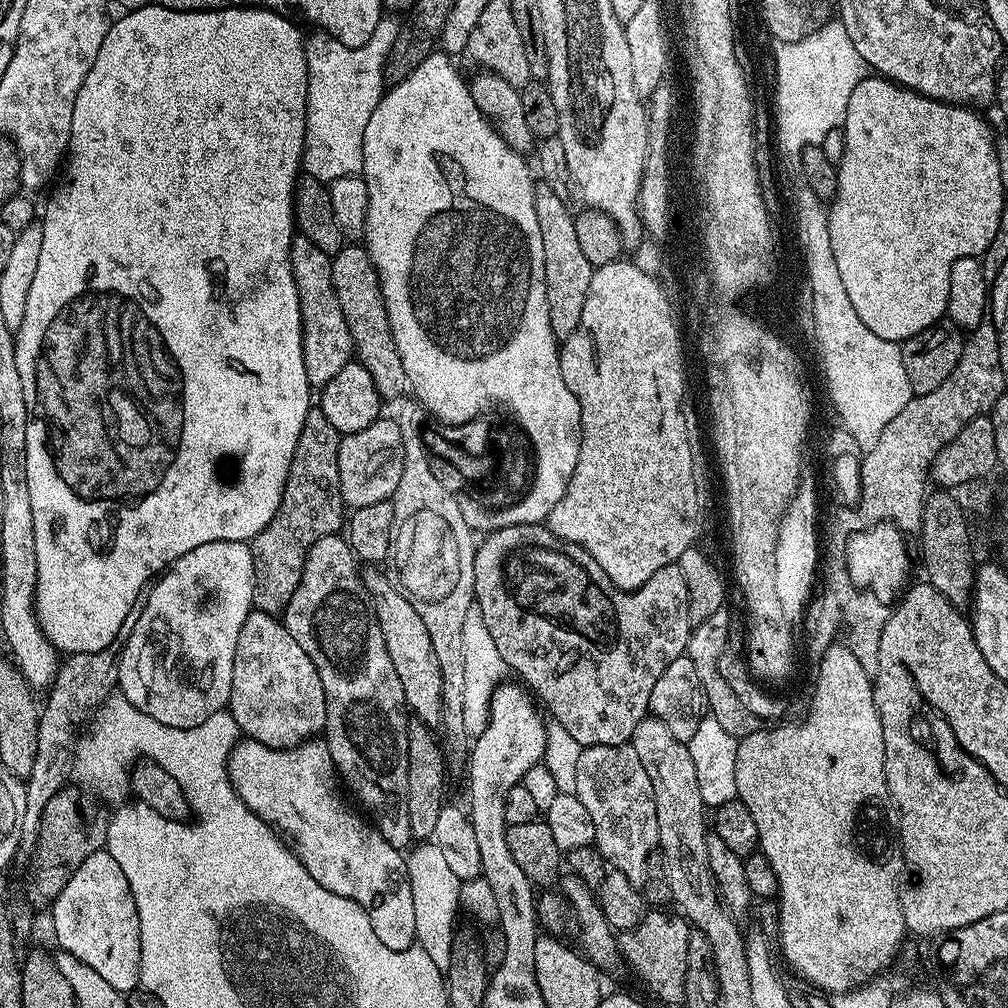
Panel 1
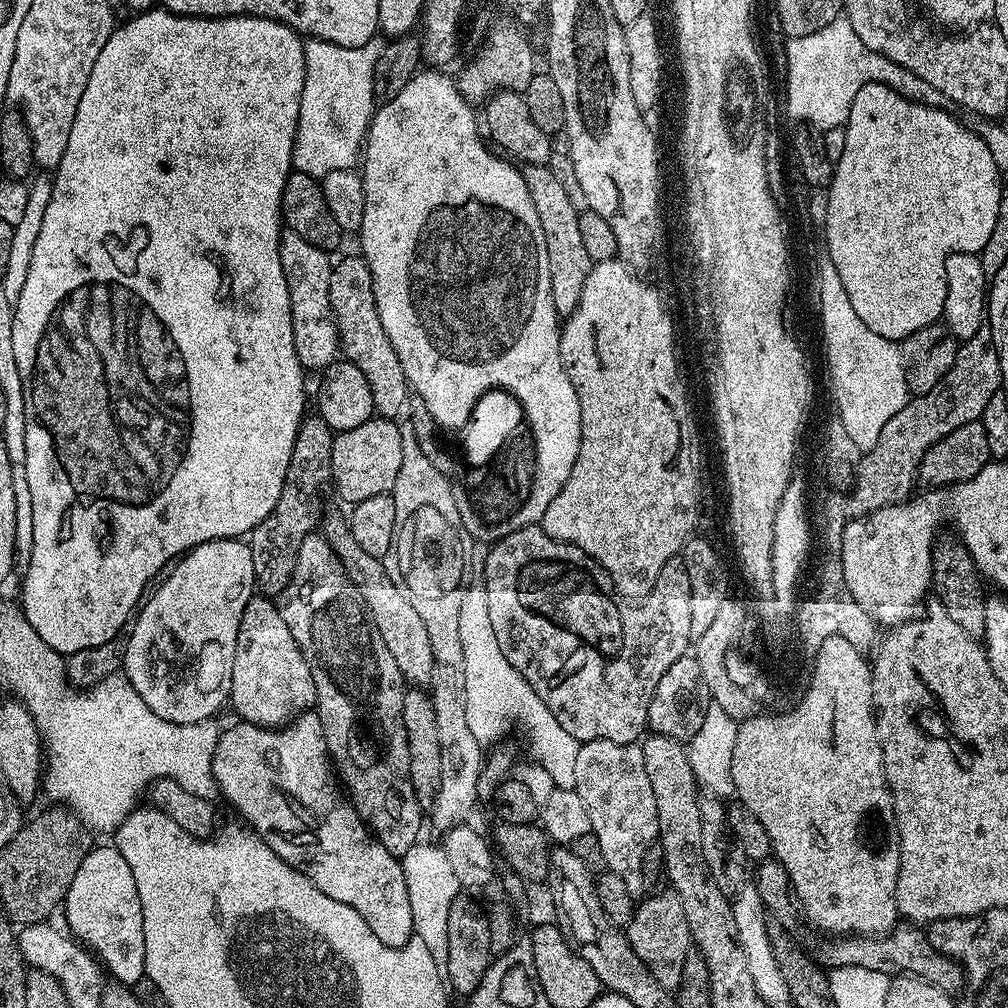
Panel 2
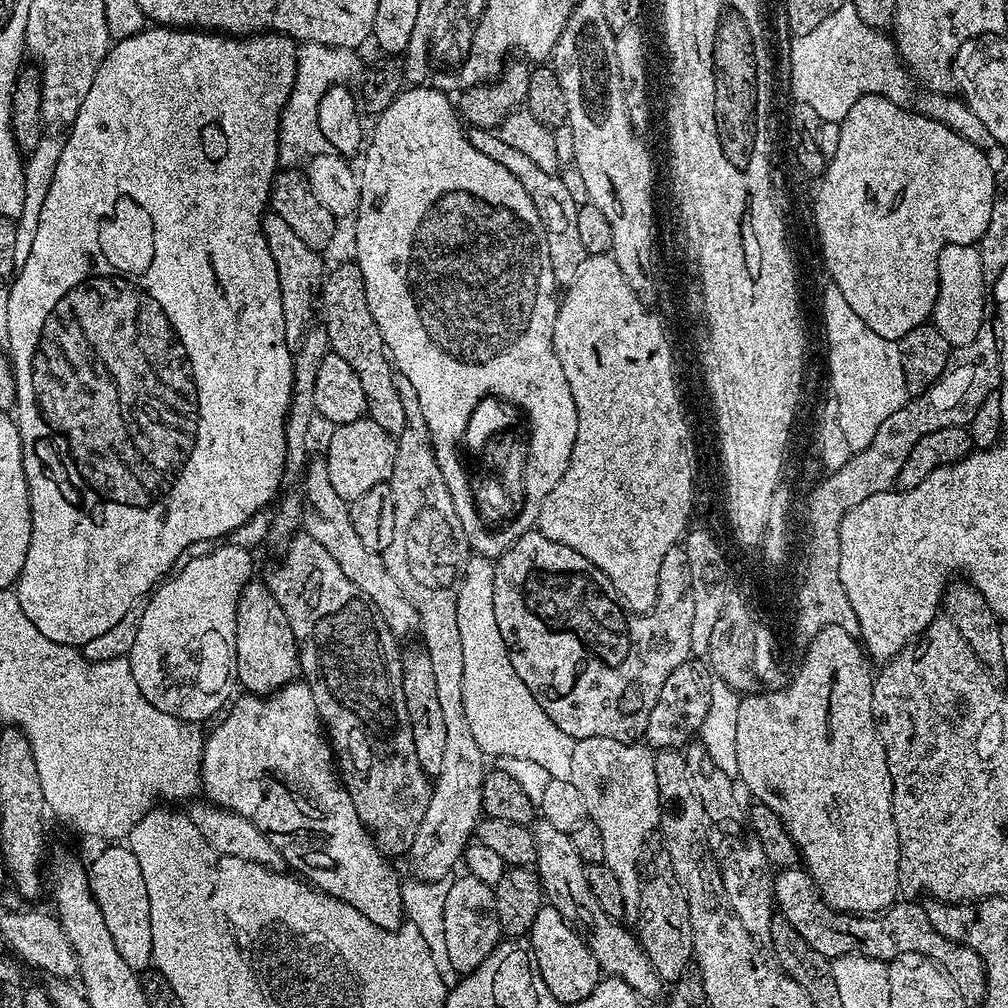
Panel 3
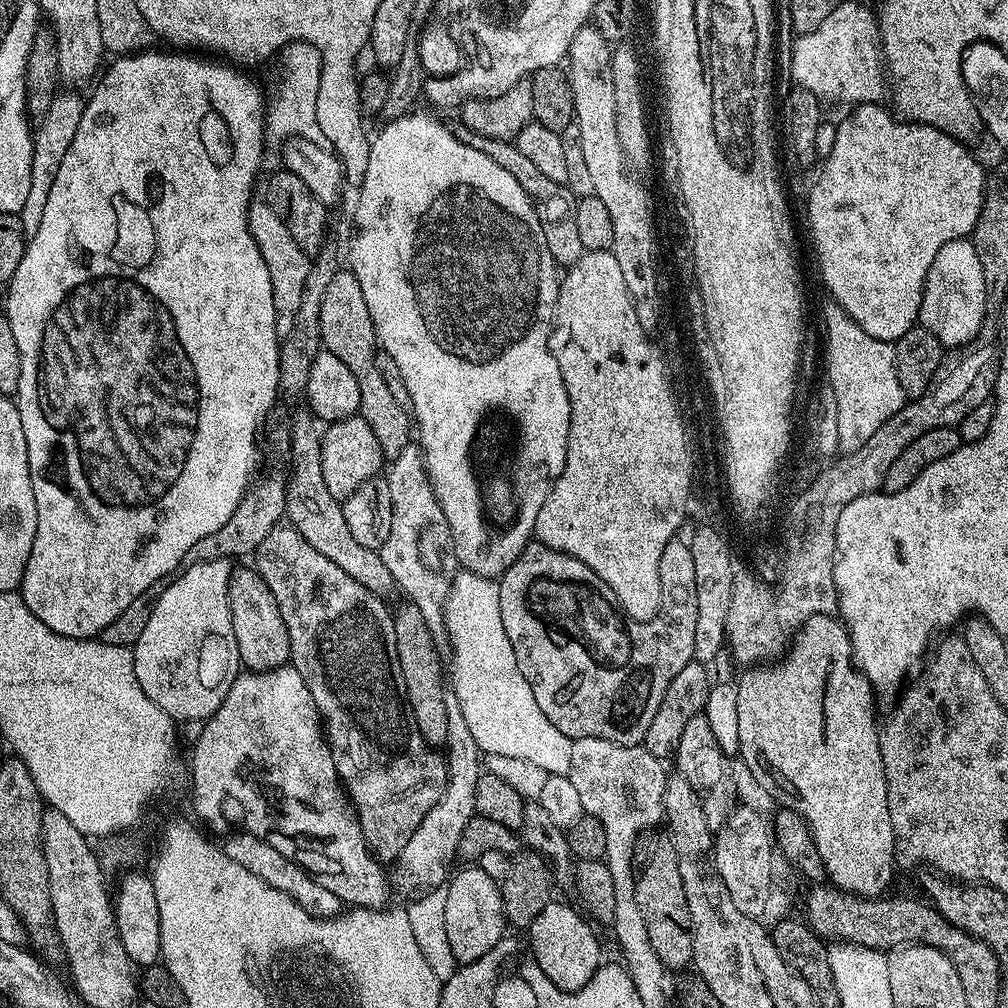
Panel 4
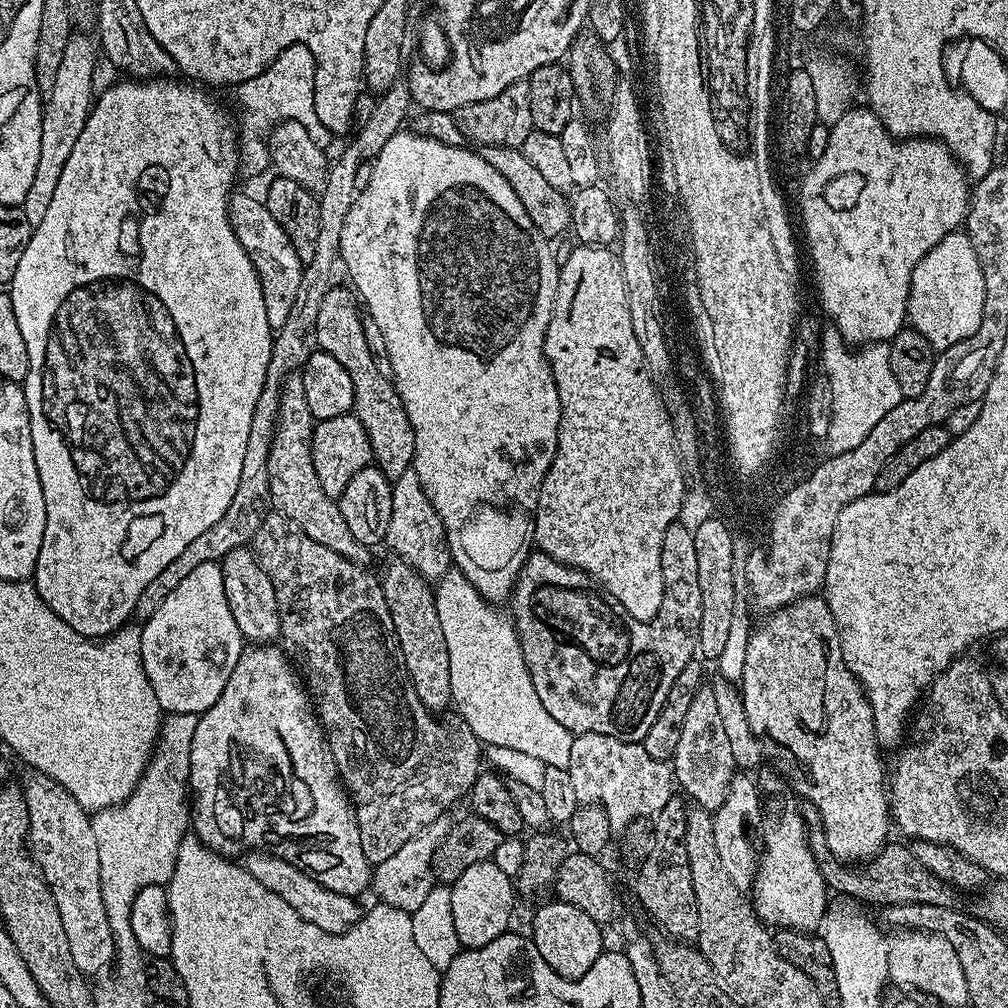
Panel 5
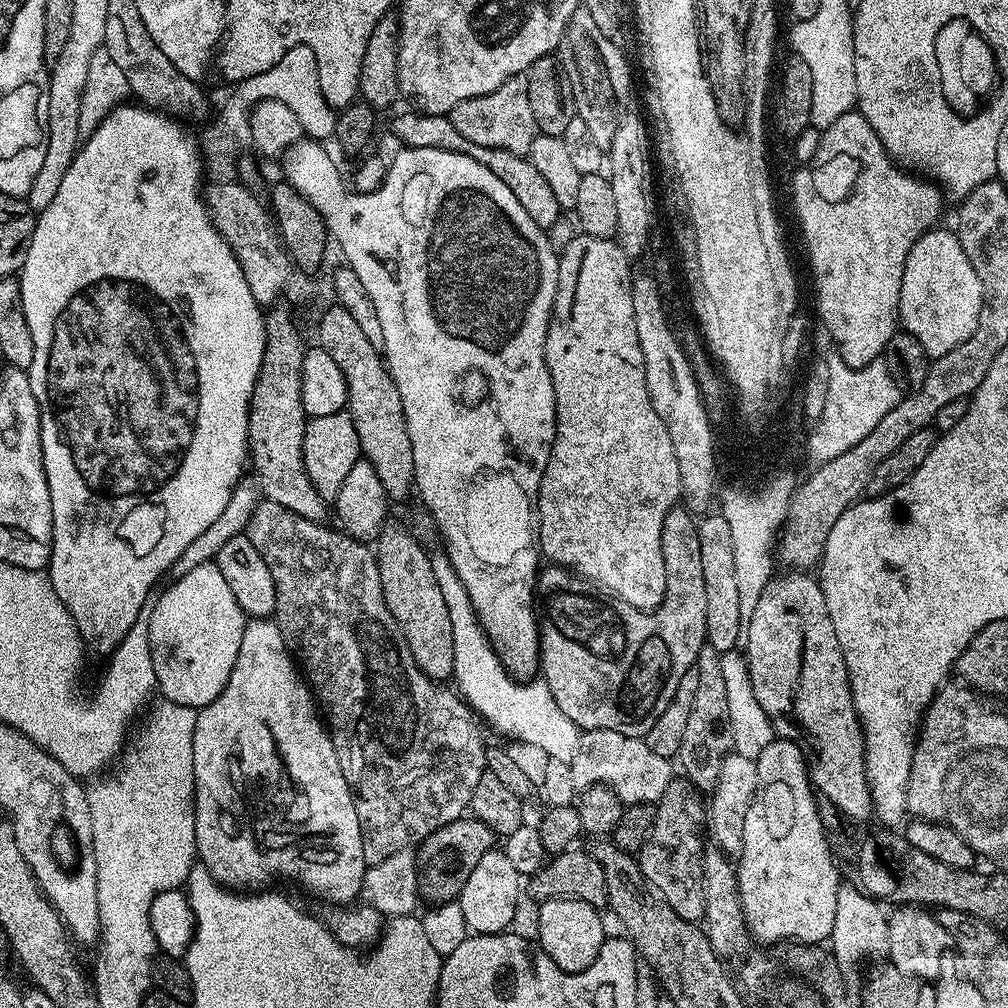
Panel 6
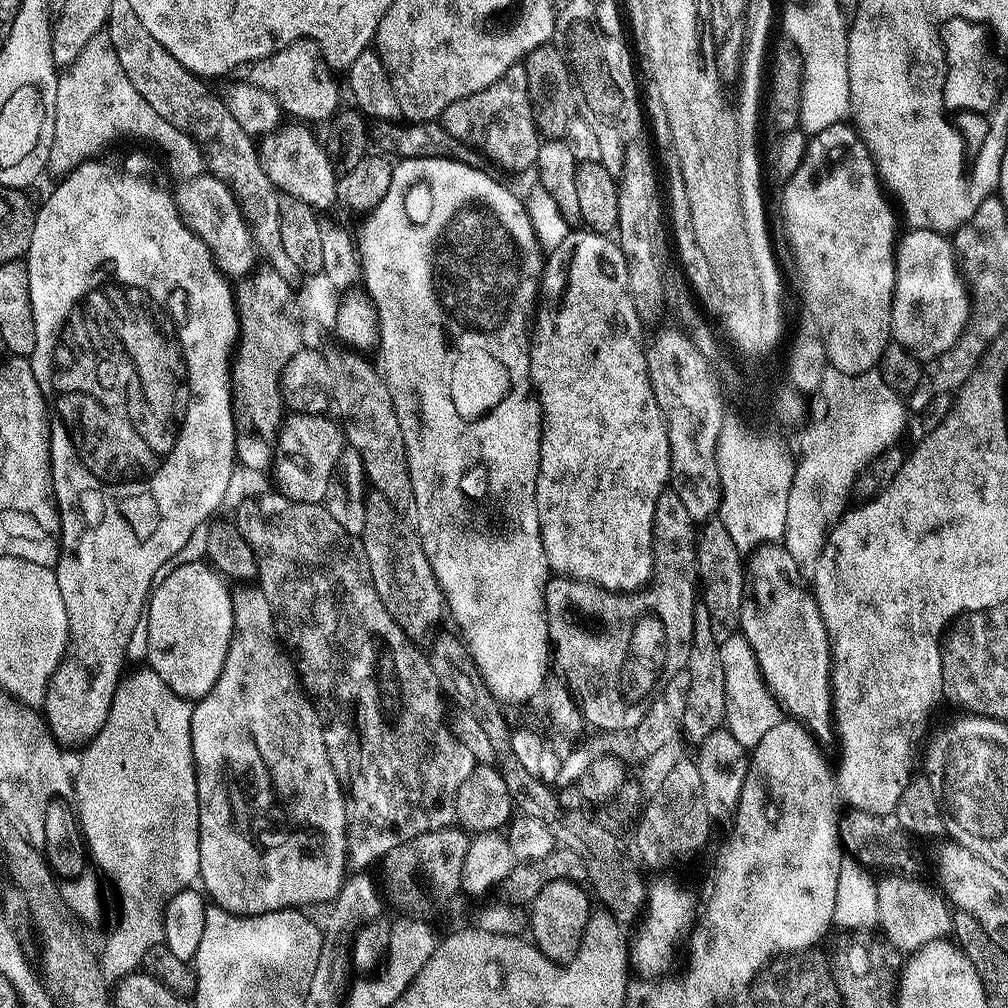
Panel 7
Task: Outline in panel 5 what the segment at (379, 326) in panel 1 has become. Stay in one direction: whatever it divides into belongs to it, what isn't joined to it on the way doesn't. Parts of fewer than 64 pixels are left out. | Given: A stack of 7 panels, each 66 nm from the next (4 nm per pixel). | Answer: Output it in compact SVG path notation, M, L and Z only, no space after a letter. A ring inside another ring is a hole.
M329 287L328 293L322 298L322 307L318 310L316 342L319 351L342 362L346 374L350 374L350 382L354 382L354 415L358 422L362 422L366 438L370 438L375 467L380 468L388 480L394 481L411 469L414 458L414 430L410 426L410 418L404 409L402 398L396 393L395 383L383 377L370 358L363 334L364 319L361 305L351 287Z

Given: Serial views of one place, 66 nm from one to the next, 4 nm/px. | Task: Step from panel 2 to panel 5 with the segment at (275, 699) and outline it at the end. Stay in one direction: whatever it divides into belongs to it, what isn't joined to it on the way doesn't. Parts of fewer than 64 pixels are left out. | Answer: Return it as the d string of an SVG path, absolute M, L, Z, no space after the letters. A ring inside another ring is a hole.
M248 546L230 550L230 554L219 561L219 566L224 575L222 586L226 590L226 602L230 602L230 614L234 614L234 622L238 622L245 641L256 646L271 645L280 634L278 598L274 594L274 582L270 582L266 570L262 570L255 551Z

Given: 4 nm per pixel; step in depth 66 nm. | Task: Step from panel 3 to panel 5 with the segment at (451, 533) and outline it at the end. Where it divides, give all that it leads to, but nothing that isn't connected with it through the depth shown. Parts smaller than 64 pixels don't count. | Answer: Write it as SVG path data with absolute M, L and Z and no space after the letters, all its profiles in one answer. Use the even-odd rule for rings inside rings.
M411 470L392 481L392 509L386 544L396 551L395 555L399 559L429 582L438 581L452 564L448 535L442 526L442 518L438 510L434 510L430 498L426 498L426 490L422 490L418 474ZM440 817L423 827L419 834L410 839L385 862L375 865L372 879L370 881L371 891L376 892L376 897L381 903L394 906L403 912L411 914L429 897L436 884L436 874L434 871L434 861L440 844L448 835L450 827L449 821L445 817Z

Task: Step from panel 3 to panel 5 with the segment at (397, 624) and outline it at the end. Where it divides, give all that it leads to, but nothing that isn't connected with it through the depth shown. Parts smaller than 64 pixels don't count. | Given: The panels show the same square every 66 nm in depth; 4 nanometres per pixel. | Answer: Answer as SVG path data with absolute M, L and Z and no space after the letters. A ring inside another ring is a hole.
M303 375L287 376L283 386L278 389L278 399L280 405L276 415L276 430L272 434L272 445L268 455L271 503L275 511L290 518L290 522L298 522L298 526L302 526L306 535L314 538L314 542L322 542L322 546L330 546L334 554L342 554L342 558L367 565L369 545L358 542L358 538L350 534L346 518L342 518L339 503L328 496L326 490L322 490L322 482L318 482L318 474L314 471L314 421L310 414L310 406L306 406Z

